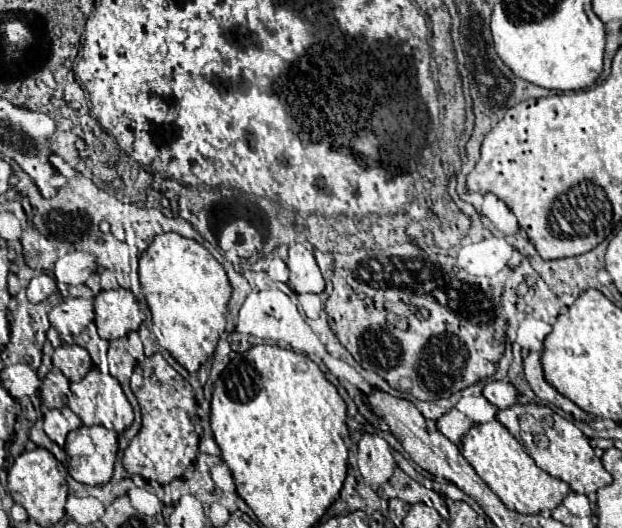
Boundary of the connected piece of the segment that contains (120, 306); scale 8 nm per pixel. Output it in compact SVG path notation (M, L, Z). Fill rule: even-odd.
M102 290L94 298L96 326L98 334L104 340L124 338L128 332L134 332L144 322L144 314L130 290Z

